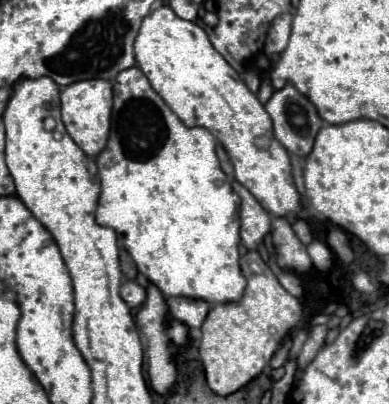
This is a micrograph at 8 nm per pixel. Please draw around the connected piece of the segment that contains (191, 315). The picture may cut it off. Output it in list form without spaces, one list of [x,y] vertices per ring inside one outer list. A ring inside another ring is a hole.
[[[170,296],[170,314],[176,320],[182,320],[190,332],[196,332],[202,322],[206,320],[212,304],[206,300],[196,300],[196,298],[186,298],[186,296]]]

